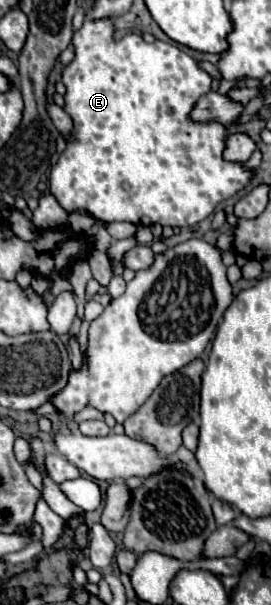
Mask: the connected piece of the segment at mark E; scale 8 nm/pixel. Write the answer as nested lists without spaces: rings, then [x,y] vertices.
[[[99,19],[99,21],[85,21],[83,27],[79,31],[75,31],[73,35],[73,45],[75,45],[75,59],[65,67],[63,71],[63,85],[67,87],[67,95],[65,95],[65,111],[71,115],[75,131],[73,131],[73,139],[67,143],[67,149],[61,153],[57,165],[51,169],[51,177],[49,177],[49,191],[51,195],[59,201],[59,205],[65,211],[75,211],[75,209],[85,209],[91,215],[103,219],[103,221],[129,221],[133,225],[171,225],[171,227],[193,227],[199,221],[207,219],[213,209],[227,197],[235,195],[239,189],[243,189],[249,179],[251,179],[251,171],[247,171],[243,165],[239,163],[229,163],[223,161],[223,147],[225,147],[225,127],[217,125],[217,123],[209,123],[209,125],[199,125],[193,123],[189,119],[189,111],[193,109],[193,105],[197,103],[197,99],[209,91],[211,87],[211,77],[197,67],[197,61],[193,57],[189,57],[187,53],[183,53],[179,47],[163,43],[163,41],[155,41],[155,43],[145,43],[141,35],[125,35],[123,39],[115,41],[113,39],[113,21],[111,19]]]

